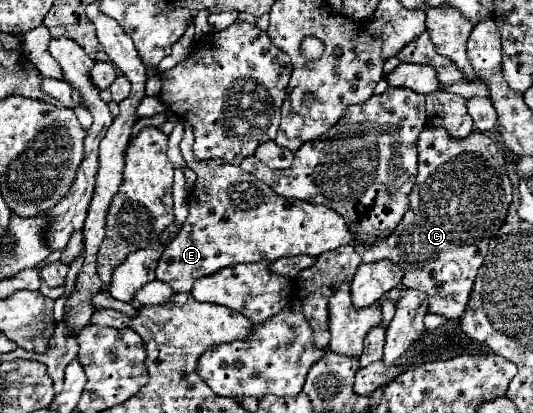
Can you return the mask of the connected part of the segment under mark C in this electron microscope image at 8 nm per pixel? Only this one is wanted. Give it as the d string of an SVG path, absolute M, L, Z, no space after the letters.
M424 127L418 137L418 175L414 189L408 195L410 207L402 217L402 223L392 231L390 237L380 239L378 243L354 243L354 251L362 257L364 263L374 263L390 259L400 265L404 271L402 285L426 285L430 313L446 315L448 319L462 317L462 311L468 307L470 291L476 279L476 271L488 253L490 237L502 227L506 213L512 205L512 183L508 179L506 161L496 143L478 131L472 131L466 139L450 139L442 127Z

